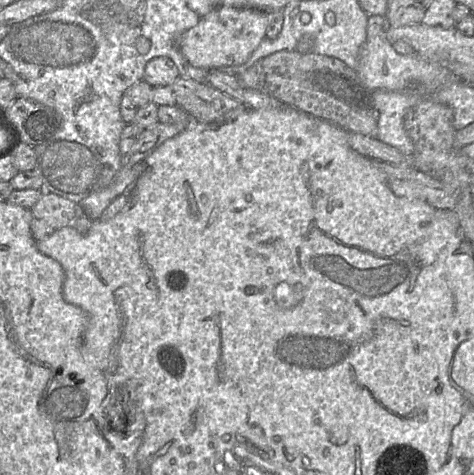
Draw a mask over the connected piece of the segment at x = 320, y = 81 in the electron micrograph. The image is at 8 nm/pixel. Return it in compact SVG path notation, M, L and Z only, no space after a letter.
M296 49L280 50L259 59L236 79L245 87L334 123L346 131L377 138L379 113L373 105L372 92L364 86L354 69L337 58L301 53Z

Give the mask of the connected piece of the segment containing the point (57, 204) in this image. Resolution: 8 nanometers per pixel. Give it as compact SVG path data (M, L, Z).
M43 193L30 211L30 228L36 241L64 227L85 234L92 226L92 220L78 203L52 193Z

